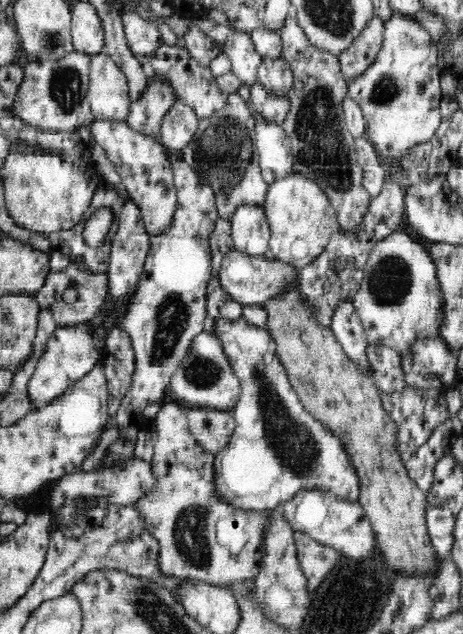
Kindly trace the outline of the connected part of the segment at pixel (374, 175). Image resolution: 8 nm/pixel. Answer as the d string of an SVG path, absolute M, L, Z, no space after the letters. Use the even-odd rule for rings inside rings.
M366 136L354 139L358 164L363 170L363 186L371 198L380 194L387 181L388 170Z

